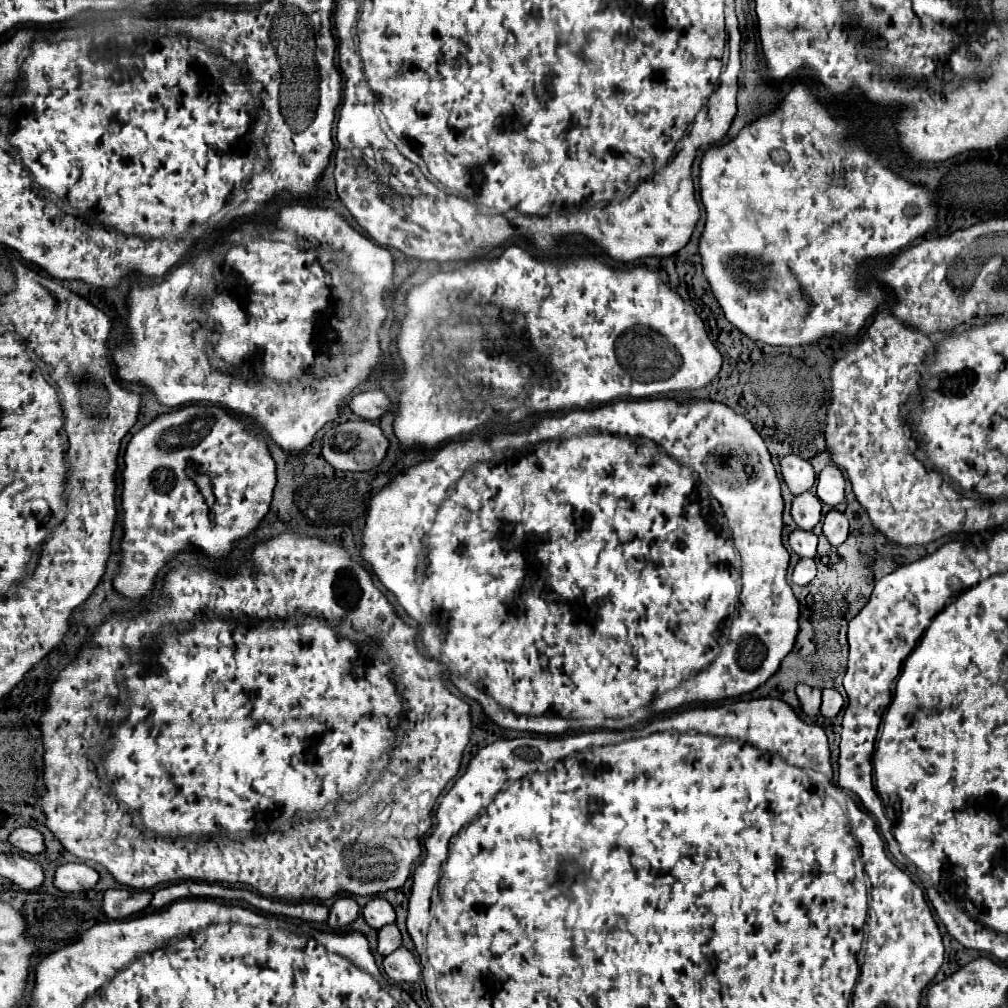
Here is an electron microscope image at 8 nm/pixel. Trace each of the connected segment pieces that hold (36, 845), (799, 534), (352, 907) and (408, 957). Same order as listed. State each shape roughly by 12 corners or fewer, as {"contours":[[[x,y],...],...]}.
{"contours":[[[19,827],[9,843],[37,855],[45,851],[43,835],[33,827]],[[797,527],[789,545],[799,557],[815,557],[817,535]],[[341,897],[331,907],[327,923],[341,929],[359,915],[351,897]],[[399,947],[385,957],[383,969],[395,983],[415,983],[421,965]]]}

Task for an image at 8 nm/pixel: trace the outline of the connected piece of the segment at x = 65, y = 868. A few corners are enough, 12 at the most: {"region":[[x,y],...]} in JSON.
{"region":[[85,863],[57,867],[53,883],[61,891],[87,891],[99,873]]}

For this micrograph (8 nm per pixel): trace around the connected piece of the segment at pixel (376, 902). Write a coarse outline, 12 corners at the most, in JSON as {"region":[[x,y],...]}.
{"region":[[371,899],[363,917],[373,929],[395,923],[395,911],[385,899]]}

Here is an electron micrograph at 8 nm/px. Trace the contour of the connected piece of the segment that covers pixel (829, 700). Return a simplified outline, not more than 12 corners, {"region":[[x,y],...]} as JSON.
{"region":[[823,689],[821,715],[835,717],[843,707],[837,689]]}

